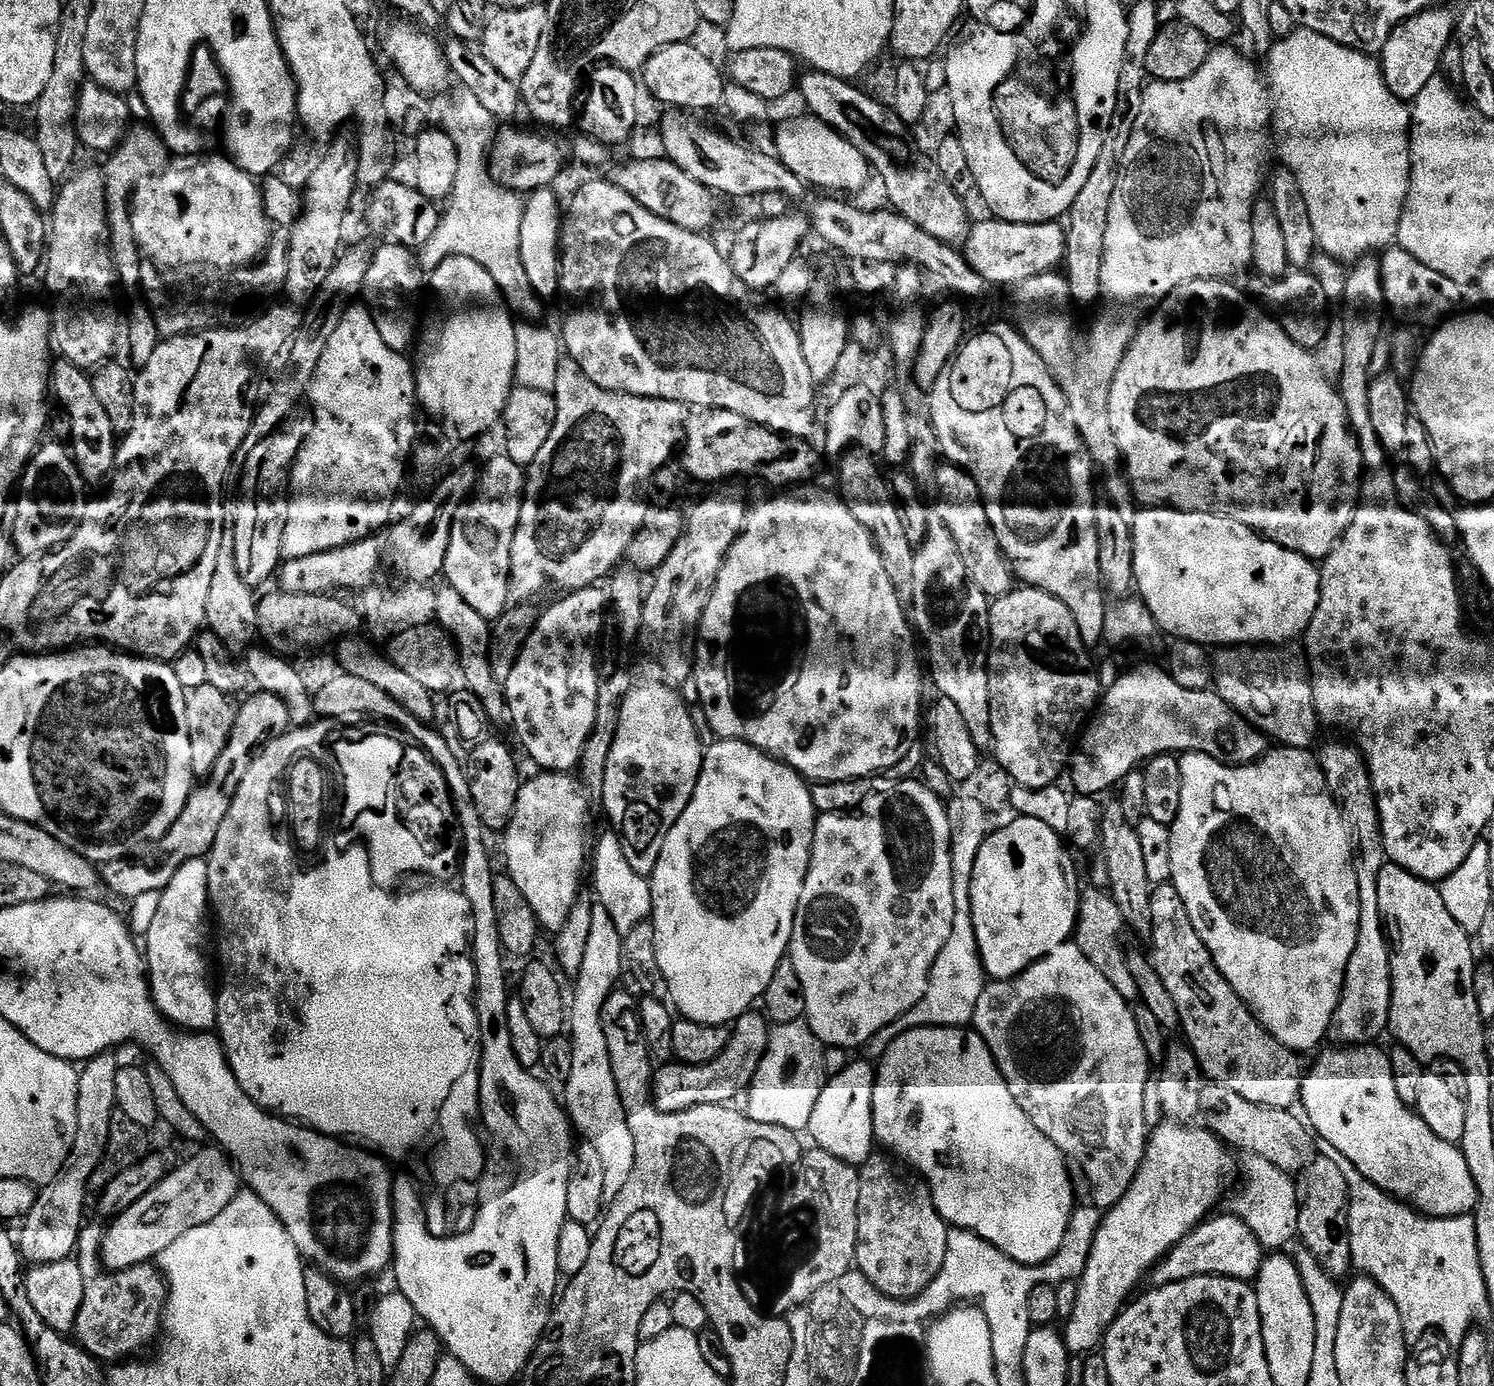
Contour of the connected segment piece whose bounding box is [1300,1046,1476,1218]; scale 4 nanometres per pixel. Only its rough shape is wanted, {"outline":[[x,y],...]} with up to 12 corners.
{"outline":[[1380,1046],[1321,1051],[1307,1123],[1375,1188],[1433,1218],[1476,1183],[1394,1087]]}

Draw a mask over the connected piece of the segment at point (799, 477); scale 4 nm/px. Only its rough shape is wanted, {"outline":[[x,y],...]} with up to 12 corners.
{"outline":[[730,410],[689,419],[682,468],[696,480],[800,484],[820,456]]}

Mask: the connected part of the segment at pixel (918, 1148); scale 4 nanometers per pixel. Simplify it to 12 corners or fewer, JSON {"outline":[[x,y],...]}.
{"outline":[[911,1028],[874,1130],[940,1217],[1046,1263],[1078,1201],[974,1030]]}

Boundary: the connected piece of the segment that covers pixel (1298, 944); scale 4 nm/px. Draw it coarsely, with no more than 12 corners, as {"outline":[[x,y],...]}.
{"outline":[[1315,751],[1185,752],[1170,883],[1292,1052],[1360,925]]}

